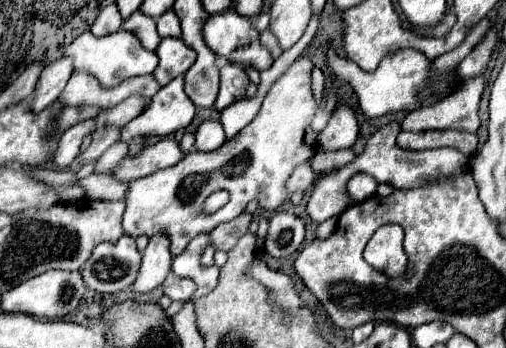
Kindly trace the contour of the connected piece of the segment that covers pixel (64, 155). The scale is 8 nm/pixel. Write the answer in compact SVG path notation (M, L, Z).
M85 119L85 121L79 121L77 125L73 125L71 129L67 129L61 139L59 139L59 147L53 155L53 161L57 163L57 167L65 169L73 163L73 159L79 155L79 147L81 147L81 141L83 137L91 135L95 131L95 119Z

